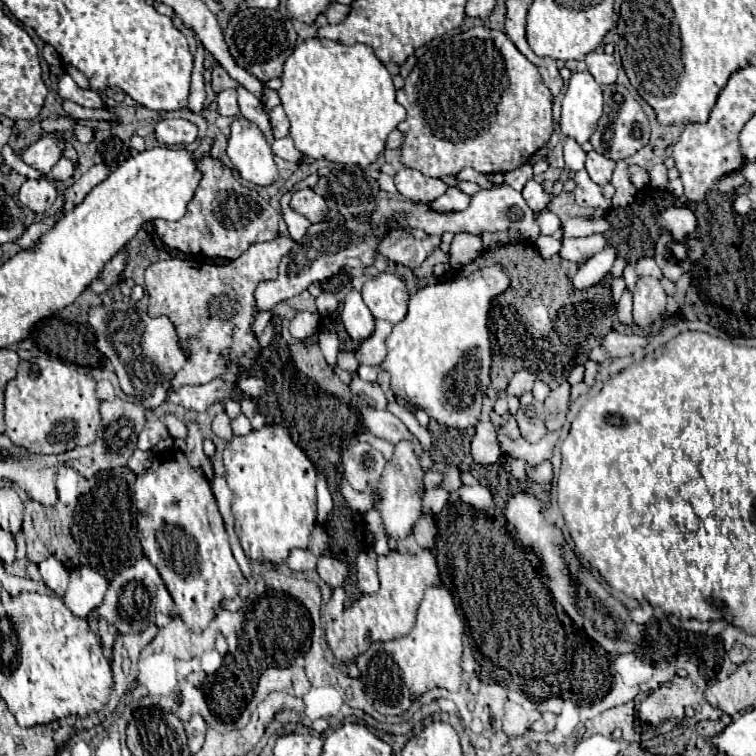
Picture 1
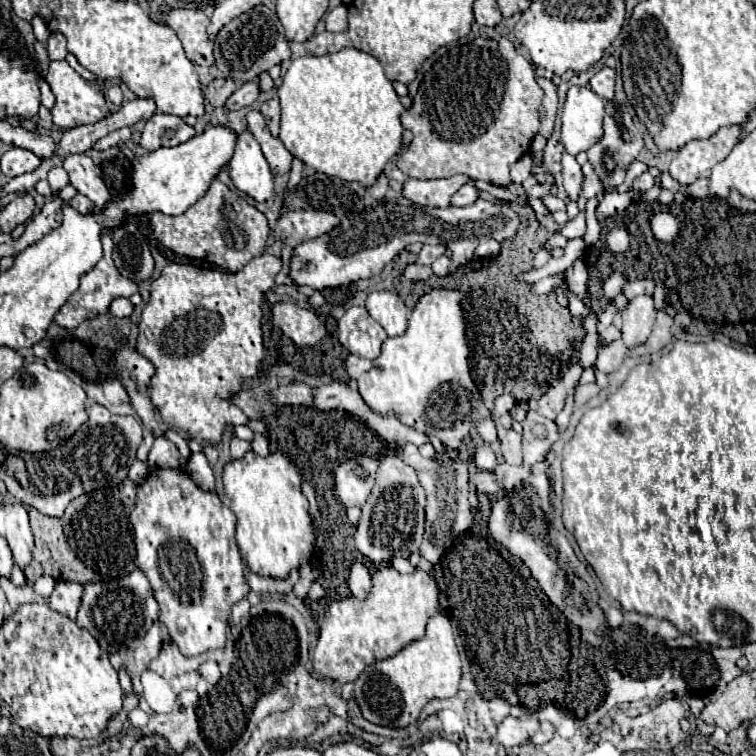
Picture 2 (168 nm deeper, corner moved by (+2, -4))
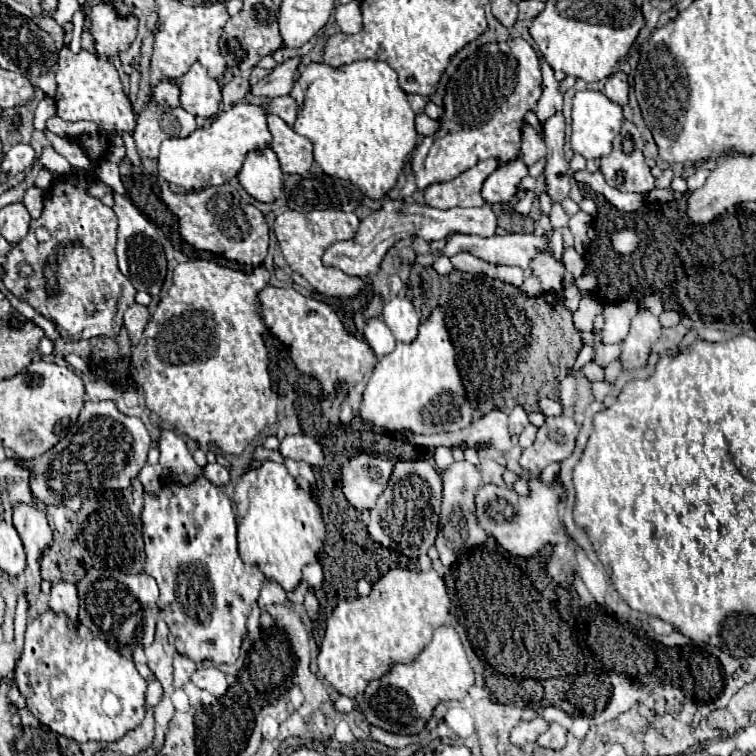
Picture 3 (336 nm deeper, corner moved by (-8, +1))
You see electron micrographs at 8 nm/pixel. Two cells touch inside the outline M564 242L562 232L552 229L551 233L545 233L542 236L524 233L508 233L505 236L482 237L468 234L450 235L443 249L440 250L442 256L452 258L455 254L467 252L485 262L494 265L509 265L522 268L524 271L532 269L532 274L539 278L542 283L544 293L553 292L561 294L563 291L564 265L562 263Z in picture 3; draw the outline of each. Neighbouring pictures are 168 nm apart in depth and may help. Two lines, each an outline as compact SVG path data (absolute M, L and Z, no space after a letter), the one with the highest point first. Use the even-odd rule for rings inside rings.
M552 229L551 233L545 233L542 236L535 236L535 234L524 233L508 233L505 236L490 236L482 237L468 234L450 235L443 249L440 250L442 256L452 258L455 254L467 252L485 262L489 262L494 265L509 265L522 268L524 271L530 268L530 263L533 261L536 255L541 252L548 252L558 262L562 262L564 252L564 242L562 238L562 232L557 229Z
M547 251L535 256L530 263L532 274L539 278L544 293L553 292L561 294L563 291L564 265L558 262Z

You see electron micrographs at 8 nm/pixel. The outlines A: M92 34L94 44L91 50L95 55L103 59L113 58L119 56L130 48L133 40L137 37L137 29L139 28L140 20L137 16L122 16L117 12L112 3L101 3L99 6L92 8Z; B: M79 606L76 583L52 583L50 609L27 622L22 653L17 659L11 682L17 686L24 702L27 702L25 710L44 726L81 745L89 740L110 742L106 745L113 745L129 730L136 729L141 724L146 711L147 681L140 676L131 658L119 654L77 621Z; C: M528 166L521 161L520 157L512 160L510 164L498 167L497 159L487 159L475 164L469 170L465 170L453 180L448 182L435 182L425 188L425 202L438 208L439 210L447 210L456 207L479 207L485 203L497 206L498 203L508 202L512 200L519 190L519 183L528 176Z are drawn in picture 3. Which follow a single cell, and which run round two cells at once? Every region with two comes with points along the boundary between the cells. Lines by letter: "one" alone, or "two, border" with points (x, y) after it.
A: one
B: two, border (50, 609), (55, 612), (62, 611), (76, 620)
C: two, border (497, 166), (479, 188), (479, 195), (486, 202)

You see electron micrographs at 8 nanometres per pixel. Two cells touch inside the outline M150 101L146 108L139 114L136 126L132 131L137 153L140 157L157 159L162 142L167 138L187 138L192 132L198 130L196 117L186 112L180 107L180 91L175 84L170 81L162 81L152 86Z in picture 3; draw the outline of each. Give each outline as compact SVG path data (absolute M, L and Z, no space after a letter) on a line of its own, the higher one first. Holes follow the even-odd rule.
M159 82L159 84L152 86L150 92L150 99L156 106L180 107L180 91L172 82Z
M148 101L132 131L140 157L157 159L162 142L167 138L187 138L198 130L196 117L183 107L156 106Z

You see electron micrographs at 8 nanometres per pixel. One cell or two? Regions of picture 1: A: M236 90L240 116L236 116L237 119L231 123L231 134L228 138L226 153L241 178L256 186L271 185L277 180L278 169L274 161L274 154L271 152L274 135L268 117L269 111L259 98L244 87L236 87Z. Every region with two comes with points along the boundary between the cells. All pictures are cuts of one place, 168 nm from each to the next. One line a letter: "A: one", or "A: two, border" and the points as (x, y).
A: two, border (240, 116), (250, 120), (270, 144)

